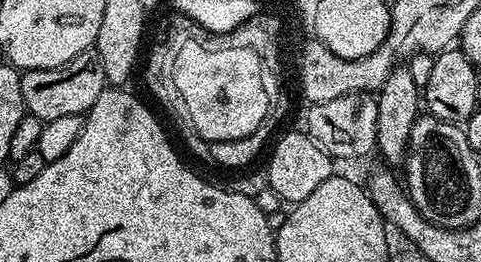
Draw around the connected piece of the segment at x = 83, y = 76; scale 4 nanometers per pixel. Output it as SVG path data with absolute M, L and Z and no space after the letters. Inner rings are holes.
M87 49L75 56L75 60L67 60L67 64L59 68L24 71L21 75L21 87L26 111L46 123L56 120L58 116L84 115L107 89L107 83L99 56L92 49Z

